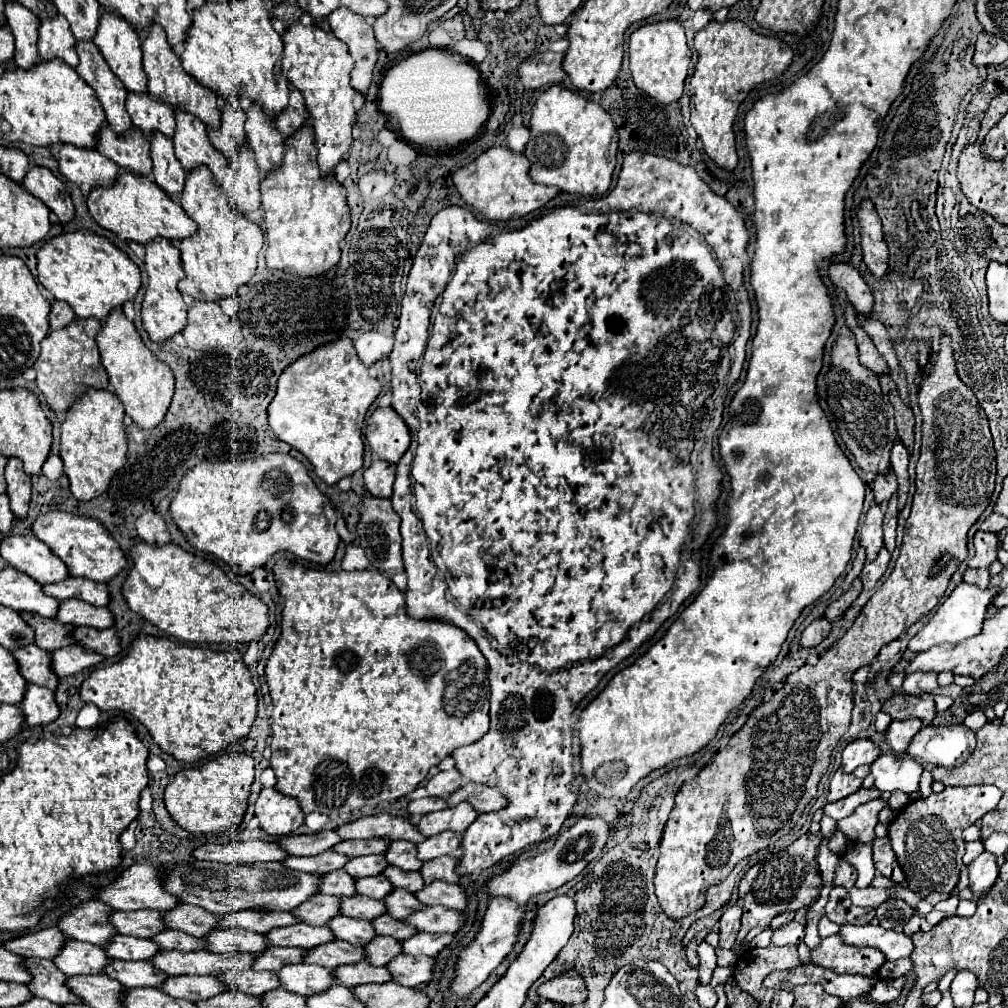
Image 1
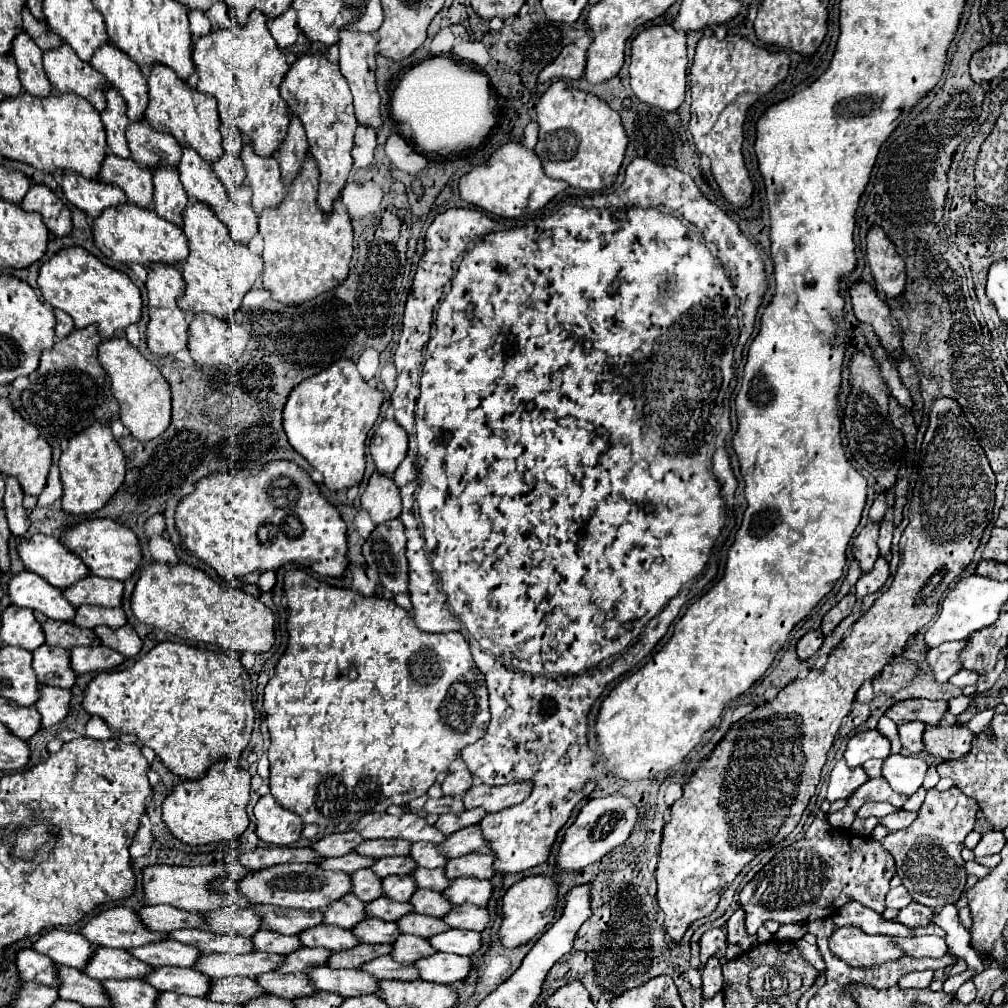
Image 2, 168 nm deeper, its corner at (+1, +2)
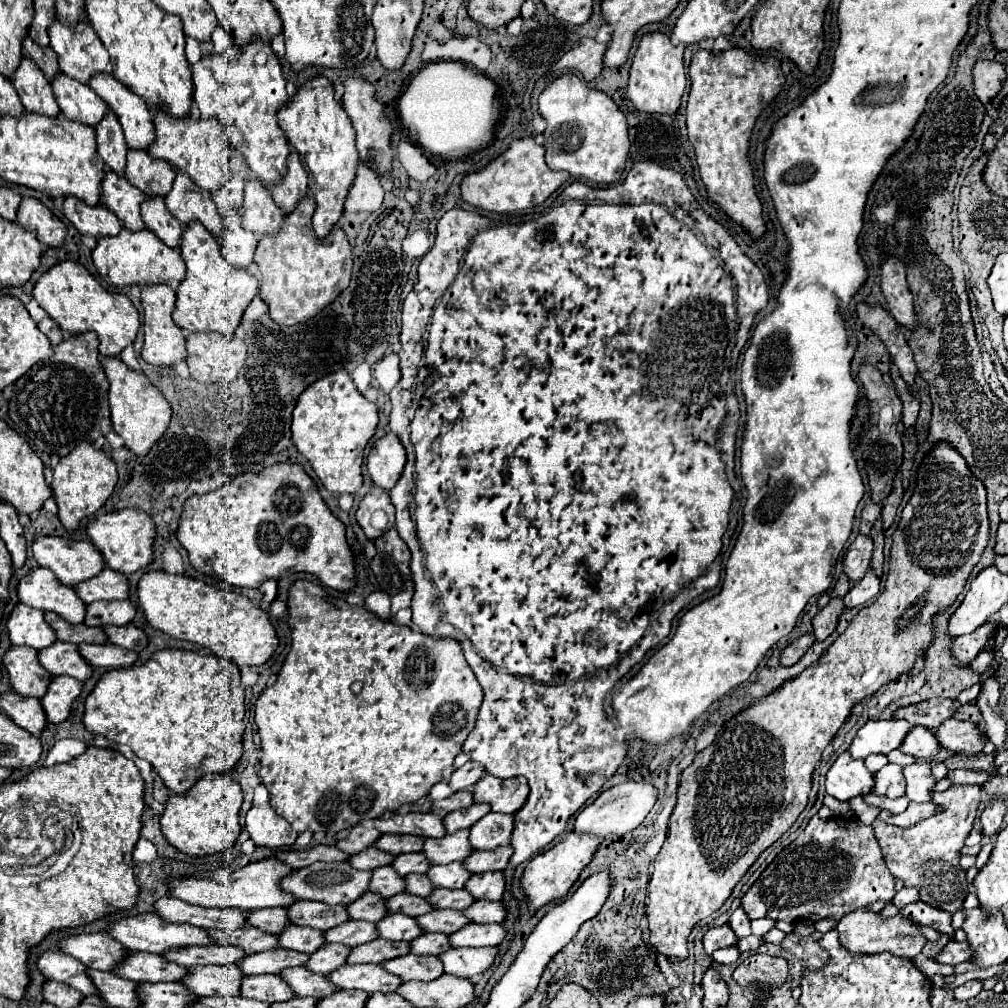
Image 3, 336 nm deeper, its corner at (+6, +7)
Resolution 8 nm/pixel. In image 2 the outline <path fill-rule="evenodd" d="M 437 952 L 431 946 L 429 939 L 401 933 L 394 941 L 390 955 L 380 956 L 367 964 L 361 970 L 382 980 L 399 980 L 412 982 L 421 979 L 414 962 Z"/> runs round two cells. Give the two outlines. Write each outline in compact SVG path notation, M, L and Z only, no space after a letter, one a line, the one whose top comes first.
M401 933L394 941L390 957L397 960L399 964L414 965L415 961L433 956L435 952L437 950L431 946L429 939Z
M390 955L380 956L367 964L363 964L361 970L365 970L369 975L382 980L399 980L412 982L421 979L418 968L413 964L399 964Z

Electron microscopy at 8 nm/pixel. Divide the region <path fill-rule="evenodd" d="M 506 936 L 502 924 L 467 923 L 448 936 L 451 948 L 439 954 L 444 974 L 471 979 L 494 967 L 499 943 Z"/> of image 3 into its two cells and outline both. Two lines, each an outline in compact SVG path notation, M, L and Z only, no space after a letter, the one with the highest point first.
M467 923L459 931L448 936L451 948L481 948L497 946L506 936L502 924L480 925Z
M497 946L481 948L450 948L439 954L444 974L471 979L494 967Z

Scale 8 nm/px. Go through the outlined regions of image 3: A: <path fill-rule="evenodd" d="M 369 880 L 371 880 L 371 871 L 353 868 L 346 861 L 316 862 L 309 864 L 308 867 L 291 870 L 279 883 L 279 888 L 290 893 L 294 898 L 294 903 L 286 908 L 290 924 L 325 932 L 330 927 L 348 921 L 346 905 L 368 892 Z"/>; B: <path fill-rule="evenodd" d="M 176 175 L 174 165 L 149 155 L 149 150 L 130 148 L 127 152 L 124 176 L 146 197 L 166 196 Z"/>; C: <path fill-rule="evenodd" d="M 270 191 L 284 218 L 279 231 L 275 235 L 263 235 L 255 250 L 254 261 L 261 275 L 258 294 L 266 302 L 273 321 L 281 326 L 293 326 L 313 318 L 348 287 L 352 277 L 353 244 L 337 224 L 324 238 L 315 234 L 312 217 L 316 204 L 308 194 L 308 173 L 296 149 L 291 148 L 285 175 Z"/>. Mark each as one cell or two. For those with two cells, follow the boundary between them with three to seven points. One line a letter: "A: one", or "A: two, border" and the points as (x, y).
A: two, border (294, 900), (319, 900), (326, 904), (345, 905)
B: one
C: two, border (308, 194), (304, 194), (290, 211), (284, 214)

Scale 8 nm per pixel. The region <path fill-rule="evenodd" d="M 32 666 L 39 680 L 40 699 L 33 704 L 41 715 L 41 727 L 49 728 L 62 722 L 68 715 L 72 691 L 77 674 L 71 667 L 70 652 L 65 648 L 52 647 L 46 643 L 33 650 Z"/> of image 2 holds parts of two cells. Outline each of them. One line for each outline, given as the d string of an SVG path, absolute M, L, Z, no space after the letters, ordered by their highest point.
M42 644L33 650L32 666L39 685L72 689L77 681L77 674L71 667L70 652L65 648Z
M39 685L40 699L33 704L41 715L41 727L49 728L68 715L72 691L57 686Z

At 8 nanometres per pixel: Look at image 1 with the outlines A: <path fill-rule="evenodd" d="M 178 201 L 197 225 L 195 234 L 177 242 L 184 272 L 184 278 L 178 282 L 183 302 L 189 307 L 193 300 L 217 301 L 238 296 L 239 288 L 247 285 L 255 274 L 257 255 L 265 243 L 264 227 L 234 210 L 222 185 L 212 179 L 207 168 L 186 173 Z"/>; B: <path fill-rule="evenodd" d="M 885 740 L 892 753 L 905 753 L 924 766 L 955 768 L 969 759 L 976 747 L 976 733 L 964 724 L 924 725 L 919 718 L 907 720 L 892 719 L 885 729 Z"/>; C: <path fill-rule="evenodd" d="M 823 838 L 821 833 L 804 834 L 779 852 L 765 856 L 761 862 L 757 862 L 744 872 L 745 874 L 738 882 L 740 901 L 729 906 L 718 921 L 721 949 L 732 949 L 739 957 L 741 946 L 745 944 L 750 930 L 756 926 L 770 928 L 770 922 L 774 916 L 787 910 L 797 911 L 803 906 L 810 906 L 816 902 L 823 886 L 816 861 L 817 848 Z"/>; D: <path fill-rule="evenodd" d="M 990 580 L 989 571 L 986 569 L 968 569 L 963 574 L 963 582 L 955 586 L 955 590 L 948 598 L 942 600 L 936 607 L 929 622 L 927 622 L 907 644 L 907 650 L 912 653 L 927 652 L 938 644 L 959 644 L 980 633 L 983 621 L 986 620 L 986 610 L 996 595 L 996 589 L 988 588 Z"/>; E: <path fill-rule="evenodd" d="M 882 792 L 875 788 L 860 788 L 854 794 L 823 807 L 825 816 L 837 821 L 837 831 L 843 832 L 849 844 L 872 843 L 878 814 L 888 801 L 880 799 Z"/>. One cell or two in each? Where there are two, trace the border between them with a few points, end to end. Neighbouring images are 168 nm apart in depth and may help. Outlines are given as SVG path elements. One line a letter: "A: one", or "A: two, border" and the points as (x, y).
A: one
B: two, border (924, 725), (912, 736), (904, 752)
C: two, border (739, 902), (741, 907), (741, 923), (732, 949)
D: two, border (963, 582), (966, 581), (974, 583), (979, 587), (987, 588)
E: two, border (878, 798), (865, 801), (848, 815), (837, 821)

